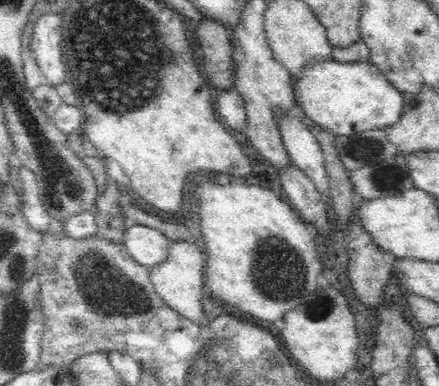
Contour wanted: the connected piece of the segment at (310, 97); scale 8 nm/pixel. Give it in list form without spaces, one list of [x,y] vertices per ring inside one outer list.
[[[308,59],[302,61],[298,73],[290,75],[290,85],[292,105],[298,107],[308,121],[338,135],[352,135],[378,127],[384,129],[398,121],[402,111],[402,93],[372,61]]]

